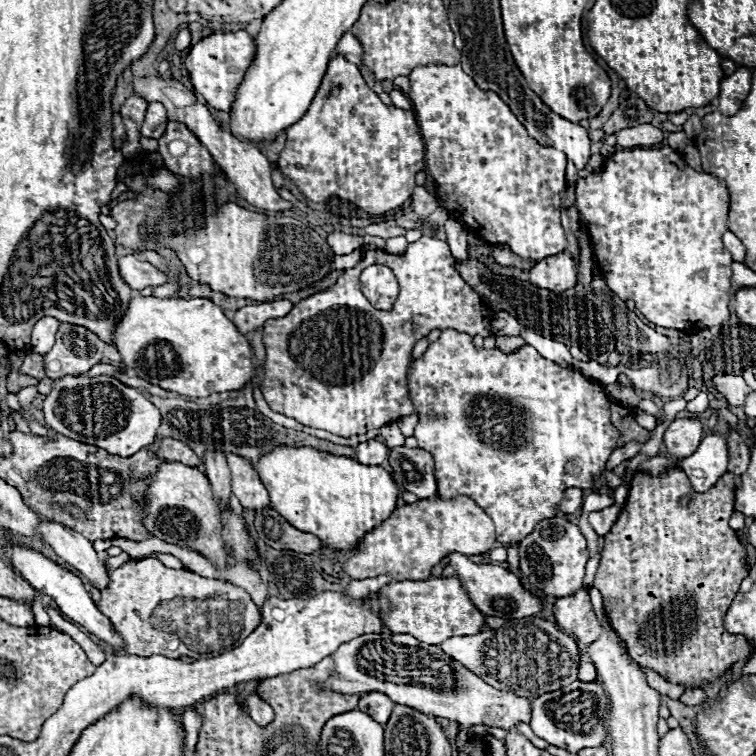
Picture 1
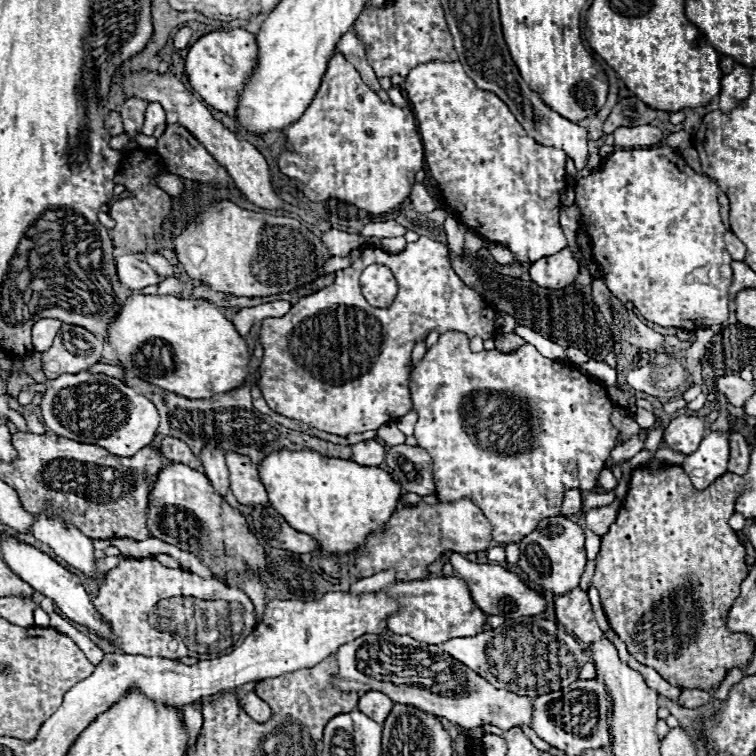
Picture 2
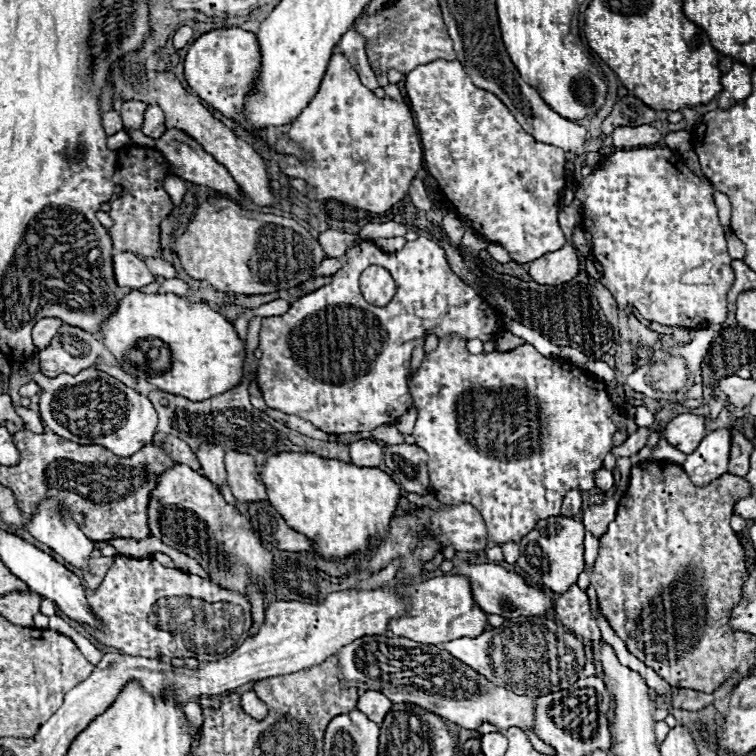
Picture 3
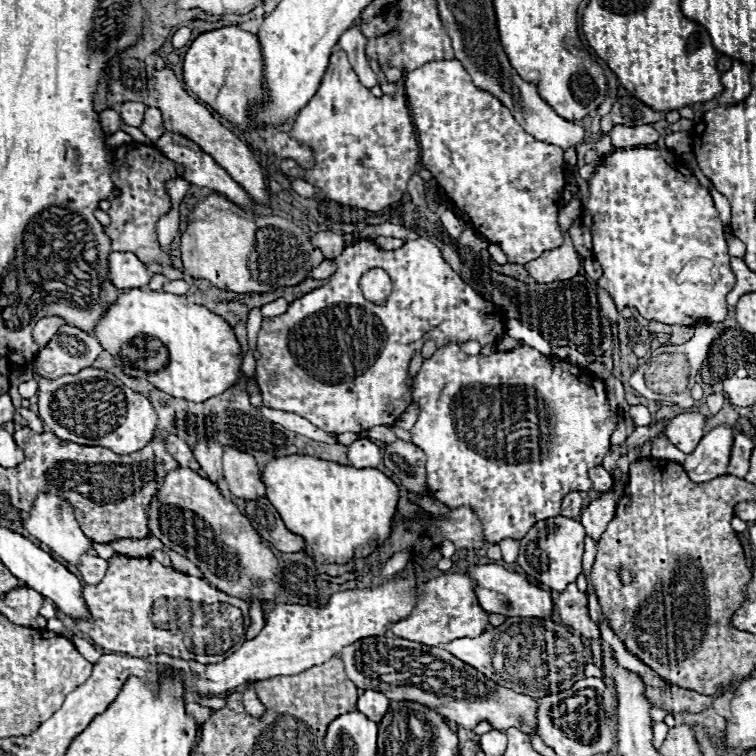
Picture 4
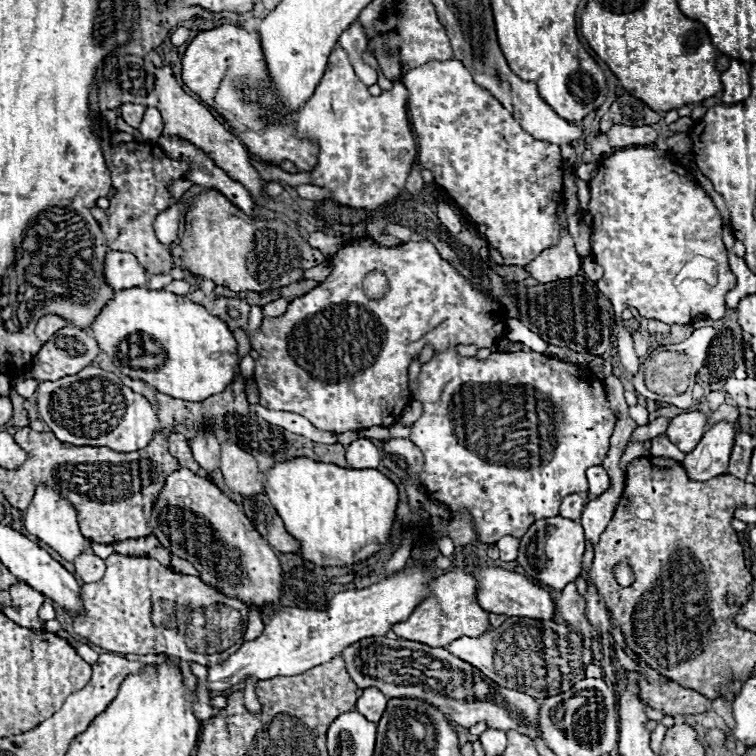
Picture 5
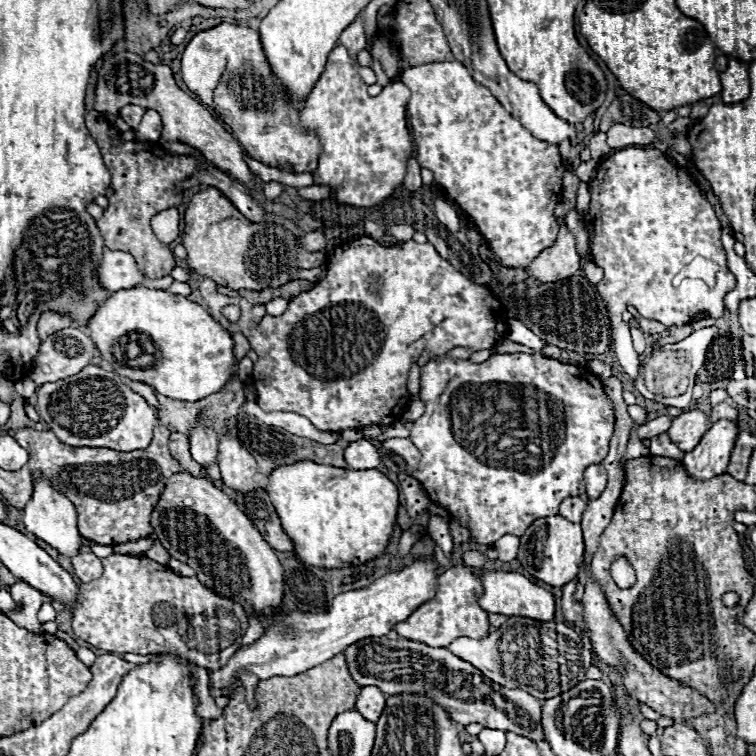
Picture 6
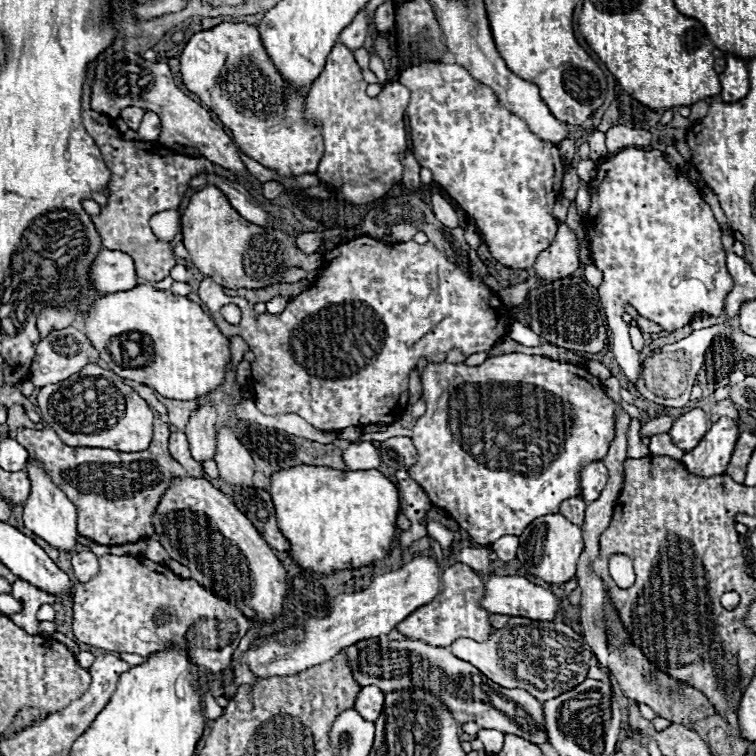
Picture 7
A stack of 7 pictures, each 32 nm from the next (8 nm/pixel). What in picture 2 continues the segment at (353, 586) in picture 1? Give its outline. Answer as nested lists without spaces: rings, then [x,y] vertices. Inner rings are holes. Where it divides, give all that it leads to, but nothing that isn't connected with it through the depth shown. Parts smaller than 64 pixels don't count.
[[[386,570],[382,574],[376,574],[376,576],[370,576],[370,578],[362,578],[362,580],[356,580],[352,586],[350,586],[350,594],[364,594],[364,592],[378,592],[382,590],[384,586],[392,584],[394,580],[394,572],[392,570]]]

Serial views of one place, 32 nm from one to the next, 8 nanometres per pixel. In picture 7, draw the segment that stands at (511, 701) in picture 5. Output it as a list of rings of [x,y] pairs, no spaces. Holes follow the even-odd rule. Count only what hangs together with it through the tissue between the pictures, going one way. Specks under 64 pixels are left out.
[[[368,638],[360,640],[346,648],[348,664],[352,670],[354,680],[360,686],[374,684],[382,692],[396,692],[396,690],[412,690],[424,688],[440,698],[440,702],[452,712],[454,720],[476,722],[482,728],[500,730],[504,734],[512,732],[516,736],[524,736],[534,744],[548,742],[544,732],[544,718],[542,718],[542,702],[530,696],[520,688],[498,688],[496,682],[488,680],[478,668],[472,664],[452,656],[448,648],[434,648],[420,640],[384,640],[384,638]],[[492,694],[502,698],[502,710],[492,704]]]

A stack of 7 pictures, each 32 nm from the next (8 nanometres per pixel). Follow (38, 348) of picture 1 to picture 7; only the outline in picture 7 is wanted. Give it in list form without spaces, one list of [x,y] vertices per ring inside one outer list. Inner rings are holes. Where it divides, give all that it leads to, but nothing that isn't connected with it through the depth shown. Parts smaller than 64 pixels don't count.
[[[46,308],[38,316],[38,332],[44,338],[44,336],[48,336],[54,330],[72,326],[74,318],[76,318],[76,310],[74,308]]]

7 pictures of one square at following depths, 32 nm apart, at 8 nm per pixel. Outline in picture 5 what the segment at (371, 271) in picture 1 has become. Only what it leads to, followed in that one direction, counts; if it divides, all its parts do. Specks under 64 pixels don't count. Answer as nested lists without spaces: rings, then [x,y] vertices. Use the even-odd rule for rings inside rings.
[[[374,270],[374,272],[366,274],[366,278],[364,278],[364,292],[366,292],[368,298],[380,300],[388,292],[388,288],[390,288],[388,280],[386,280],[386,276],[382,272]]]

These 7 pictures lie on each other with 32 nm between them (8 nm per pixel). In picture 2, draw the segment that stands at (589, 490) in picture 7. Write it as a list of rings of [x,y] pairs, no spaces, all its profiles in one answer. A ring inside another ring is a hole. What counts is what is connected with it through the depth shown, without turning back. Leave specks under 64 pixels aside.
[[[604,468],[604,470],[600,472],[600,476],[598,476],[598,484],[600,484],[602,488],[606,488],[606,490],[614,490],[614,488],[618,486],[618,480],[616,480],[616,476],[612,474],[612,470]]]

